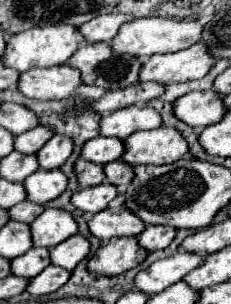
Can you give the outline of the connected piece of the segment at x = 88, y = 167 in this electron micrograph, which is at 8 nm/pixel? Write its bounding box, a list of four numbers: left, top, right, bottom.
[73,159,105,187]

